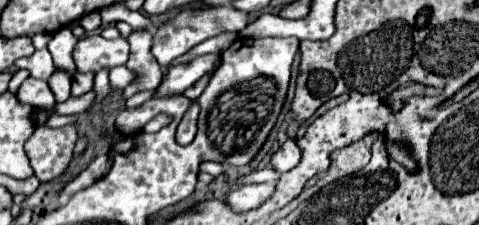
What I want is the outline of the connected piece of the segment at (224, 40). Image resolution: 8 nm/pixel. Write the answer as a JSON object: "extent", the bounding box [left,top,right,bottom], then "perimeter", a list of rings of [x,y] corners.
{"extent":[169,33,238,66],"perimeter":[[[222,33],[217,36],[211,37],[206,41],[200,43],[200,45],[197,45],[196,47],[191,49],[182,57],[179,57],[178,59],[172,61],[169,66],[188,63],[195,57],[207,53],[221,54],[226,49],[228,49],[228,47],[230,47],[230,45],[232,45],[232,43],[236,39],[238,39],[238,35],[236,33]]]}

